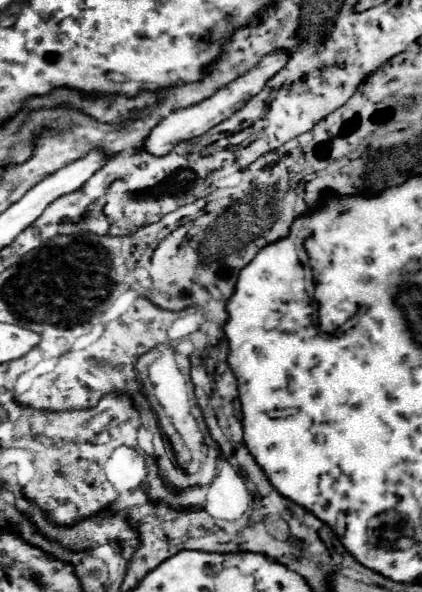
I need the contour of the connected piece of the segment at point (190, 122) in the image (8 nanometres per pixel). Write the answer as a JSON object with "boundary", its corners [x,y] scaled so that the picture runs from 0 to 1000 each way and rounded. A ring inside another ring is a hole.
{"boundary":[[[649,86],[640,93],[630,93],[597,120],[588,120],[583,127],[564,130],[559,137],[550,137],[545,144],[536,144],[531,150],[512,154],[498,167],[469,174],[469,177],[455,177],[445,184],[427,184],[427,188],[412,188],[403,191],[398,198],[389,198],[351,228],[351,235],[341,238],[341,252],[351,252],[351,258],[360,258],[365,265],[384,265],[393,258],[403,258],[417,245],[427,245],[427,238],[450,238],[460,231],[474,231],[479,225],[488,225],[493,218],[502,218],[507,211],[517,211],[521,204],[540,201],[555,188],[573,184],[607,157],[616,157],[616,150],[626,147],[626,140],[654,127],[682,103],[682,93],[678,86]]]}

